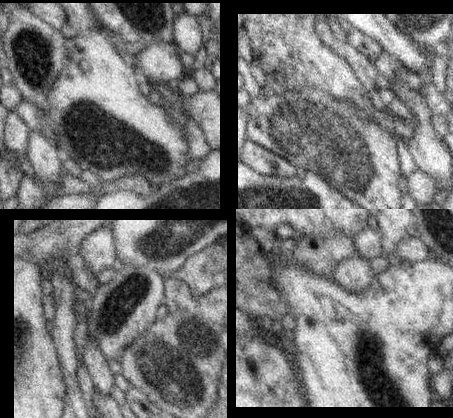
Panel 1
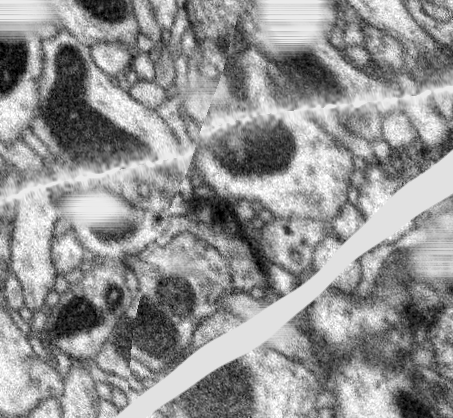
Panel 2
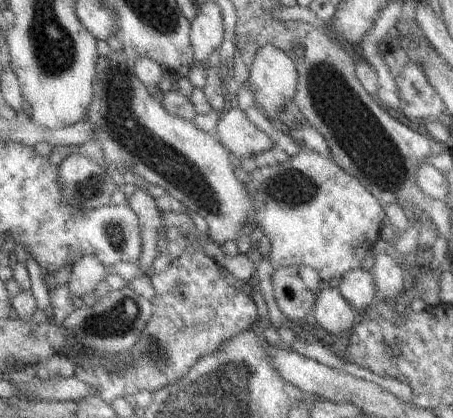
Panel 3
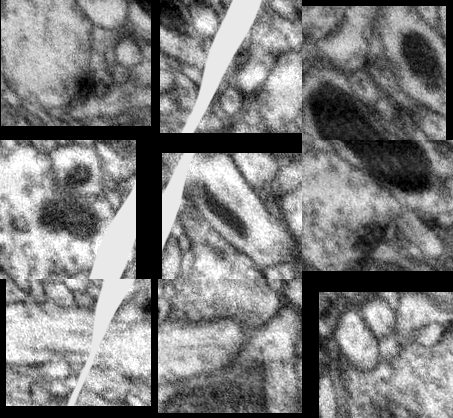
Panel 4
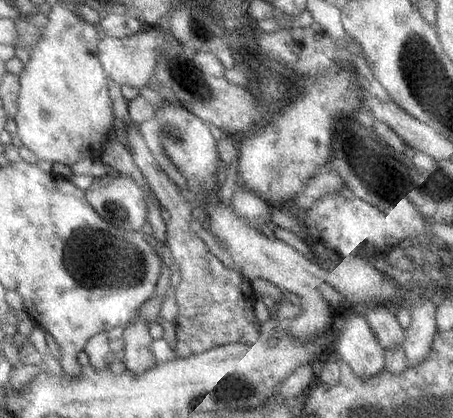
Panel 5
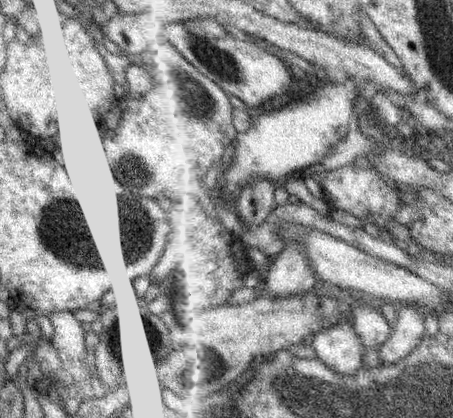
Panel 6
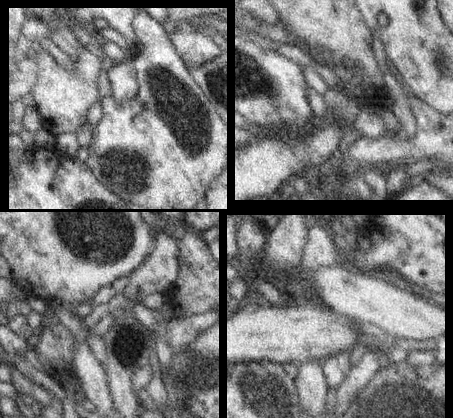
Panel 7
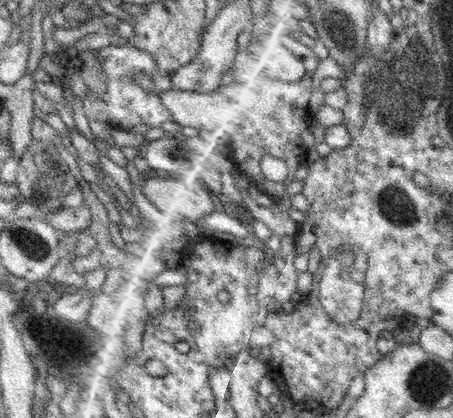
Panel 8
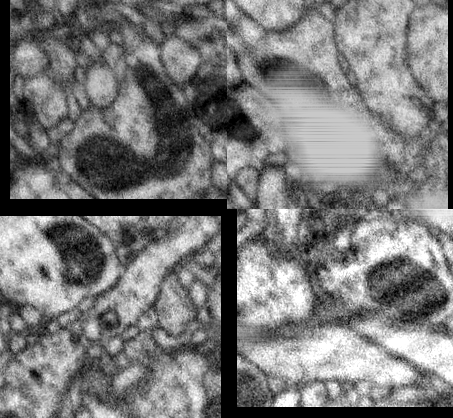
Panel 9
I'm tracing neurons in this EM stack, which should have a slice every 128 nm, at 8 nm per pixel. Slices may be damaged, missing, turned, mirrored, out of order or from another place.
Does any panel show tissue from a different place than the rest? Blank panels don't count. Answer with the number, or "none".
8

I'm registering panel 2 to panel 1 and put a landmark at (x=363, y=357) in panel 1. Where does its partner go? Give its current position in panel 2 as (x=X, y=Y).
(x=361, y=341)

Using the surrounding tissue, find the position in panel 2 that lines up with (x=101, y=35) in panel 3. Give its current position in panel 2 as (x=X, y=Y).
(x=55, y=30)

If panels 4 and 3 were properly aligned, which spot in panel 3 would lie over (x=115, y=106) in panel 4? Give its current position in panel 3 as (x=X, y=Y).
(x=124, y=124)

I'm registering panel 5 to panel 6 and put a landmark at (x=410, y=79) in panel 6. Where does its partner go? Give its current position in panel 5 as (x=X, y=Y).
(x=401, y=116)

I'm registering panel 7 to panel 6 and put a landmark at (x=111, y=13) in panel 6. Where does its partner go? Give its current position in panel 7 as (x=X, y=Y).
(x=112, y=16)

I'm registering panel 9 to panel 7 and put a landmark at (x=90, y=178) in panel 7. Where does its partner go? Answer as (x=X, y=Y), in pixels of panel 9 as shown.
(x=67, y=174)

